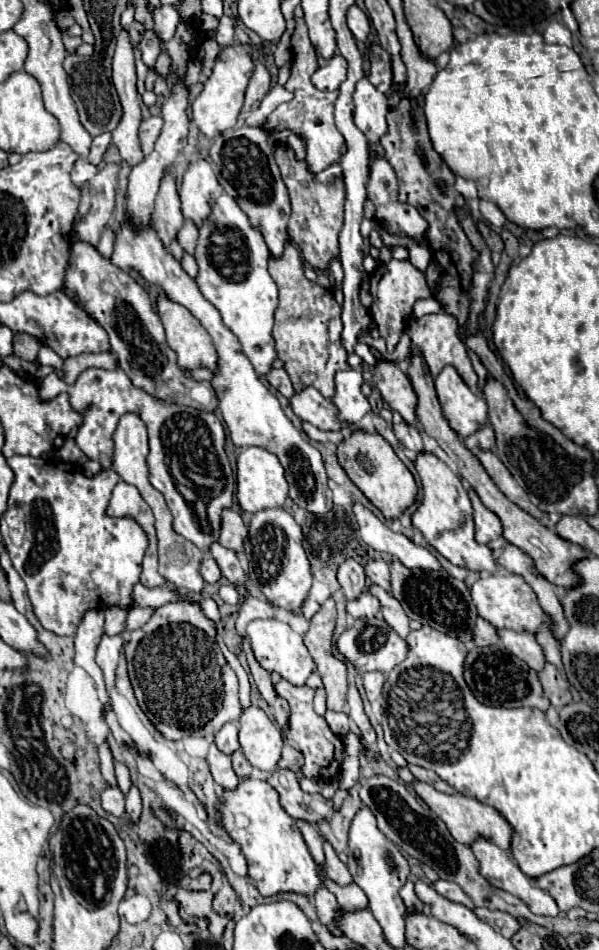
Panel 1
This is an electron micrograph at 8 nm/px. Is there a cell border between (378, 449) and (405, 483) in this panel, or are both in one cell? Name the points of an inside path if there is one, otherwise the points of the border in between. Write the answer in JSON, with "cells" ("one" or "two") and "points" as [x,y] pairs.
{"cells":"one","points":[[387,467]]}

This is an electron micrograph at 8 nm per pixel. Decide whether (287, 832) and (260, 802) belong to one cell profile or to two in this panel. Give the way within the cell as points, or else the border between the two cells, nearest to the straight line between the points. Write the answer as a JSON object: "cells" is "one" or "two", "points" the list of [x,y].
{"cells":"one","points":[[285,836]]}

